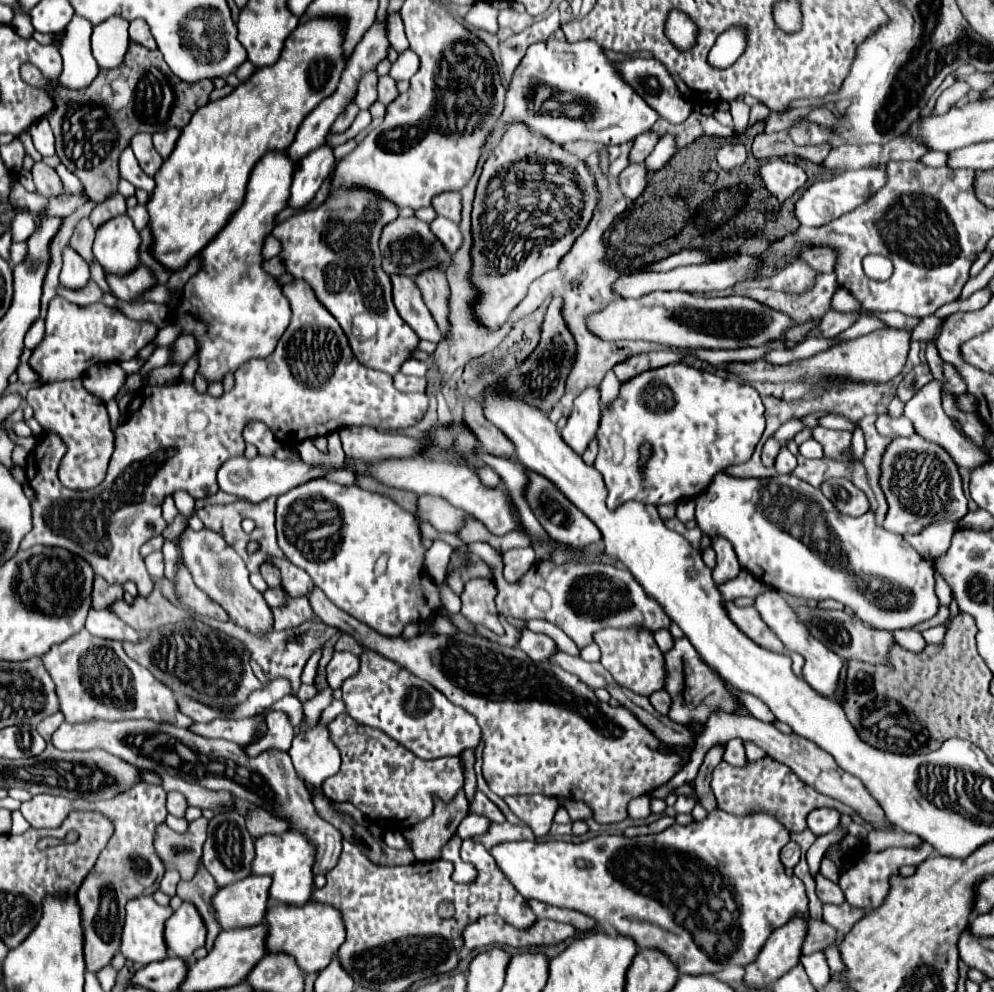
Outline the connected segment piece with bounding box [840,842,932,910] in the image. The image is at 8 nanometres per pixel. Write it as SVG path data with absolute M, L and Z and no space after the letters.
M926 842L920 848L886 848L880 852L872 852L868 848L862 848L860 858L850 858L850 864L842 870L840 874L840 888L846 896L846 902L854 908L880 908L882 902L886 900L886 894L890 892L890 876L900 874L900 866L918 866L932 854L932 846Z

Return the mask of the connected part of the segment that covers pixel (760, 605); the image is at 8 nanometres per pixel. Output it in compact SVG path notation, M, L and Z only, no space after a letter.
M770 590L770 592L762 592L758 598L756 598L756 610L760 612L762 620L774 630L774 634L782 640L782 644L786 646L786 650L790 652L798 652L804 656L806 664L804 664L804 680L818 692L818 694L824 694L828 698L834 696L836 692L836 682L838 682L838 674L840 674L840 668L842 668L842 660L838 658L838 654L834 654L830 648L822 646L822 642L818 642L812 632L808 630L808 626L804 622L798 620L798 614L794 612L792 606L788 606L788 602L776 592L776 590Z

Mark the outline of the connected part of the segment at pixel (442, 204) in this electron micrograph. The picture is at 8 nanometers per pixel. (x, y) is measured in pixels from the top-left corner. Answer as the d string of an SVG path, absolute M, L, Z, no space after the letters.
M442 192L436 198L432 198L432 208L436 210L436 214L450 218L452 222L460 222L460 192Z

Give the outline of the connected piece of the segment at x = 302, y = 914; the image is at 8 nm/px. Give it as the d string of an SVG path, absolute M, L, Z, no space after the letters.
M306 902L306 906L278 906L270 904L266 910L266 952L268 954L288 954L296 960L298 968L304 974L310 972L320 972L324 970L332 956L334 950L344 942L344 926L342 920L338 918L338 912L332 910L332 906L318 904L318 902Z

